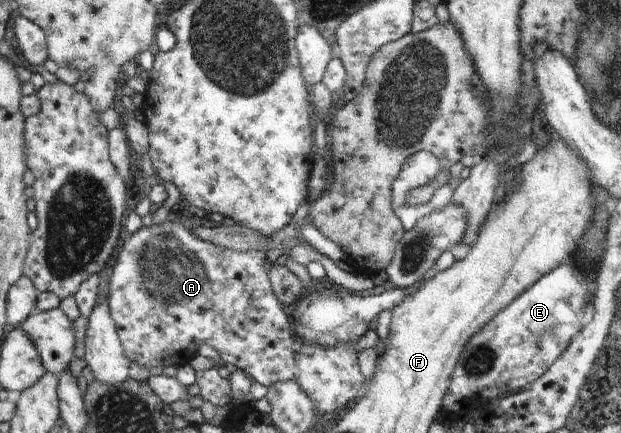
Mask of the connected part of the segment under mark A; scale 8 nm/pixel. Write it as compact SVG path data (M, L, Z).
M177 214L178 217L163 224L142 227L136 233L127 236L119 255L113 257L113 274L109 280L109 292L105 298L109 301L110 311L116 324L117 334L124 348L124 355L128 358L130 366L143 364L152 368L153 366L185 366L198 355L199 347L207 344L219 352L219 356L225 362L231 362L242 370L253 382L264 384L268 388L276 382L295 379L298 375L297 354L301 344L297 342L294 334L294 324L291 320L289 309L279 302L275 296L269 278L269 267L271 263L266 259L266 251L234 251L211 243L206 243L197 238L191 231L191 223Z

